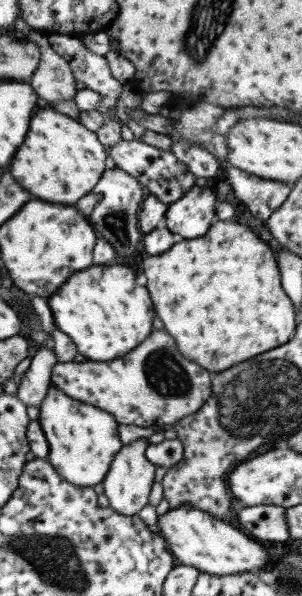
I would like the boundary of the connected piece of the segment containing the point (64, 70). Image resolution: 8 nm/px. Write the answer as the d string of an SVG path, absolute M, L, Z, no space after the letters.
M32 32L26 40L38 46L40 61L36 71L29 80L31 90L42 100L52 105L58 101L72 99L77 92L76 81L68 67L68 63L50 49L47 36Z

